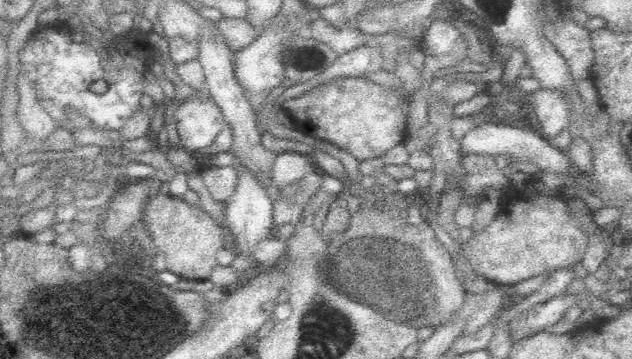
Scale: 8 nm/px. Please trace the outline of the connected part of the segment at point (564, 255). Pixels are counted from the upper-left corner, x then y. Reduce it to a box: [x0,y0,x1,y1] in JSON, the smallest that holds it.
[462,175,588,285]

